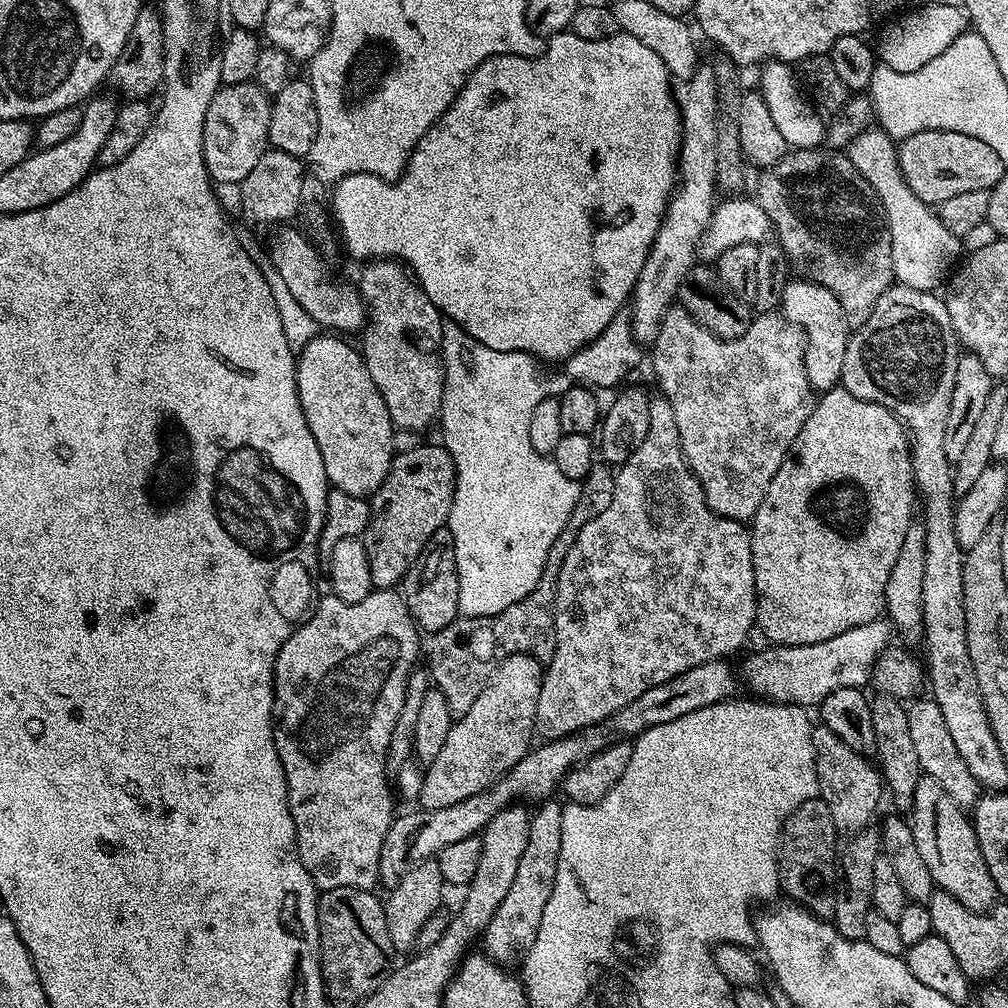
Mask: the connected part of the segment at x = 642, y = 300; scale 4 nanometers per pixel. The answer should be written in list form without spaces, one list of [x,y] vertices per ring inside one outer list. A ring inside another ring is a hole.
[[[704,66],[697,67],[694,75],[683,85],[684,100],[679,101],[678,107],[680,110],[680,158],[678,161],[678,187],[673,191],[672,199],[668,201],[668,207],[664,210],[664,217],[658,226],[658,234],[654,238],[654,242],[650,246],[650,254],[646,254],[646,266],[642,266],[642,274],[638,274],[638,282],[632,288],[632,295],[630,297],[630,319],[632,323],[632,334],[636,343],[640,346],[651,346],[658,338],[658,330],[660,323],[668,309],[673,307],[674,301],[677,299],[680,291],[680,285],[688,279],[694,265],[698,260],[698,249],[700,246],[700,236],[706,230],[706,226],[710,222],[712,212],[715,210],[718,203],[718,189],[716,186],[716,163],[718,162],[718,98],[716,97],[716,73],[711,67],[704,68]]]

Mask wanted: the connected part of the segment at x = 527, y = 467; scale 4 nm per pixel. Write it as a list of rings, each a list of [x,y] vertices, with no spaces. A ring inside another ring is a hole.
[[[445,319],[442,326],[442,342],[440,343],[440,358],[444,361],[444,397],[440,403],[438,428],[444,431],[442,443],[444,449],[452,455],[452,461],[456,467],[456,489],[454,490],[454,502],[450,506],[450,514],[446,527],[454,538],[454,558],[456,559],[456,573],[458,574],[458,606],[460,616],[493,616],[502,614],[506,606],[514,606],[514,602],[522,602],[538,586],[542,570],[546,566],[546,558],[550,554],[550,546],[554,546],[554,538],[562,534],[562,526],[570,518],[570,510],[574,510],[574,502],[578,502],[581,481],[566,478],[562,470],[549,457],[538,454],[534,446],[530,446],[530,414],[534,414],[534,406],[542,402],[547,396],[559,397],[568,388],[573,387],[574,381],[567,374],[556,372],[544,372],[545,365],[536,357],[525,352],[514,350],[490,350],[490,346],[482,346],[462,326],[458,326],[452,320]]]

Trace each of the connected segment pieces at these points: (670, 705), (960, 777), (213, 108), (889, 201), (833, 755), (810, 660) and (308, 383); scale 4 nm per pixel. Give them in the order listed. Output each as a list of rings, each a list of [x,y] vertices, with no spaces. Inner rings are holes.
[[[722,659],[711,660],[702,666],[694,666],[694,670],[686,670],[682,674],[670,678],[670,682],[662,682],[662,686],[650,686],[650,690],[646,690],[646,694],[634,698],[634,702],[622,706],[622,710],[618,710],[610,718],[603,720],[602,723],[583,728],[581,732],[574,732],[571,736],[561,736],[559,740],[541,743],[541,748],[539,746],[533,747],[505,776],[500,777],[492,787],[487,788],[484,792],[474,794],[474,798],[462,798],[462,802],[454,802],[454,806],[442,806],[442,810],[420,808],[415,810],[416,812],[404,812],[401,816],[399,813],[393,819],[390,830],[386,830],[386,842],[382,842],[382,854],[378,862],[379,883],[381,885],[385,884],[385,889],[390,890],[416,864],[439,856],[442,850],[446,850],[446,846],[451,846],[454,842],[462,842],[462,838],[480,836],[485,826],[490,822],[490,818],[494,818],[494,814],[498,814],[513,802],[528,800],[543,802],[549,799],[555,793],[552,791],[555,788],[557,791],[561,787],[562,781],[570,769],[578,764],[584,764],[591,756],[598,754],[611,744],[616,744],[619,740],[625,738],[641,736],[643,732],[654,726],[662,726],[662,722],[674,722],[674,718],[682,718],[685,714],[694,714],[694,710],[702,710],[706,706],[714,706],[722,703],[723,700],[733,699],[737,695],[736,680],[738,684],[738,676],[737,673],[736,676],[732,673],[732,668],[728,663],[727,659]]]
[[[916,698],[907,705],[907,710],[910,735],[914,742],[914,750],[918,753],[921,773],[934,778],[934,782],[938,782],[938,786],[942,786],[942,790],[946,790],[946,794],[954,798],[959,808],[975,808],[977,800],[982,795],[980,783],[978,778],[974,778],[974,774],[970,774],[962,754],[958,754],[958,746],[954,746],[954,741],[950,738],[950,729],[942,719],[942,710],[938,710],[938,702],[931,698]]]
[[[254,82],[226,84],[210,98],[210,110],[206,110],[206,122],[202,134],[204,161],[208,175],[217,185],[240,182],[254,170],[258,158],[268,151],[268,131],[272,117],[272,101]]]
[[[867,128],[851,141],[846,155],[858,172],[866,178],[877,196],[877,203],[880,205],[881,213],[888,226],[888,233],[891,234],[892,271],[895,279],[906,285],[907,288],[923,292],[939,289],[938,286],[944,278],[946,280],[953,271],[958,254],[961,255],[962,240],[961,237],[950,234],[950,230],[943,226],[939,215],[910,189],[909,183],[906,182],[905,176],[902,174],[899,149],[895,140],[884,129]]]
[[[813,727],[812,741],[820,787],[818,796],[826,802],[826,806],[830,806],[830,815],[834,817],[837,829],[851,834],[869,827],[873,823],[872,815],[880,804],[880,795],[883,797],[886,792],[879,767],[869,757],[850,750],[850,746],[846,746],[846,742],[842,742],[842,738],[838,738],[838,734],[829,728]]]
[[[887,619],[871,620],[866,626],[854,626],[854,630],[846,630],[846,634],[837,634],[834,638],[826,638],[826,642],[807,644],[806,646],[768,646],[765,652],[756,652],[744,664],[742,680],[748,683],[753,697],[773,704],[798,704],[808,710],[818,706],[834,690],[843,688],[863,689],[871,681],[872,668],[876,660],[887,650],[894,640],[894,629]]]
[[[319,334],[298,352],[296,356],[298,398],[302,414],[306,414],[306,426],[310,426],[314,442],[318,442],[322,466],[326,466],[329,485],[338,492],[371,498],[383,486],[392,465],[394,425],[386,410],[386,402],[382,402],[378,386],[374,386],[374,378],[370,378],[370,370],[366,370],[363,355],[357,349],[355,352],[344,340],[347,339],[336,334]]]

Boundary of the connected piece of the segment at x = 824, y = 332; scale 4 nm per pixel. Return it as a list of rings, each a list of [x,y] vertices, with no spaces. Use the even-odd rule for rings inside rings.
[[[789,279],[786,290],[782,290],[779,311],[784,319],[797,324],[804,332],[804,361],[806,378],[817,393],[823,394],[840,384],[842,358],[846,358],[846,346],[850,335],[850,325],[842,314],[838,298],[830,290],[814,280]]]

